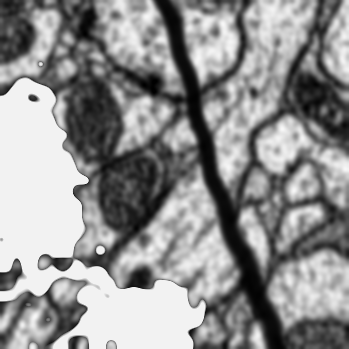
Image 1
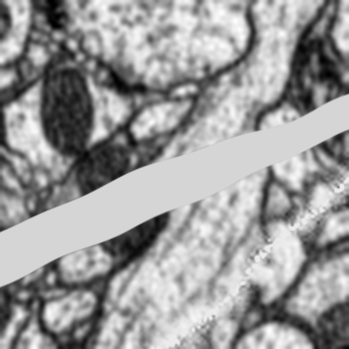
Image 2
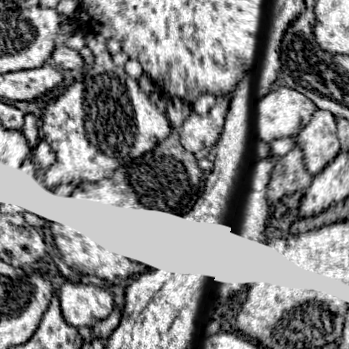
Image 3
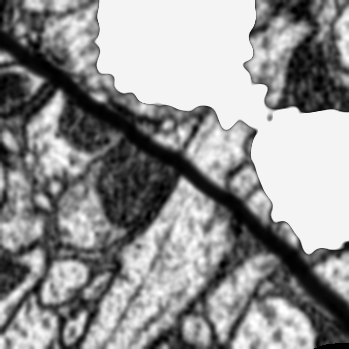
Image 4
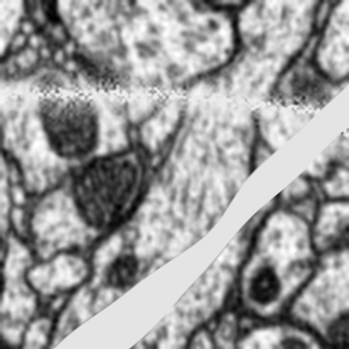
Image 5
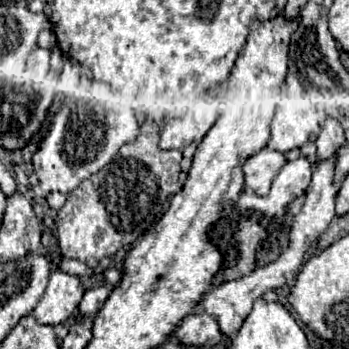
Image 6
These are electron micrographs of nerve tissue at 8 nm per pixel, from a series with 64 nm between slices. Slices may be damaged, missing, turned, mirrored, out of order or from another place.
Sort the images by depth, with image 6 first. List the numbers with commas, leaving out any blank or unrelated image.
6, 4, 3, 2, 1, 5

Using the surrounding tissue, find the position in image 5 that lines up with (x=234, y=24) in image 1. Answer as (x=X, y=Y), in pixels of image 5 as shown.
(x=230, y=25)

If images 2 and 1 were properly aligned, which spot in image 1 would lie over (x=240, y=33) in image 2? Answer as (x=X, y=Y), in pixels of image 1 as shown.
(x=230, y=38)

